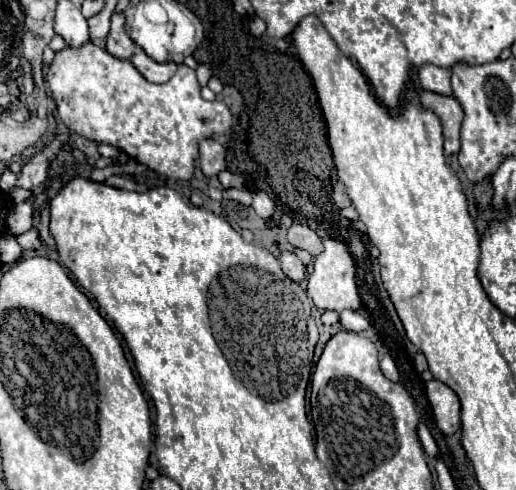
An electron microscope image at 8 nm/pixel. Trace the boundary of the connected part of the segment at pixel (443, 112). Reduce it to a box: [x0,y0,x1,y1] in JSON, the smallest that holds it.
[421,90,463,156]

